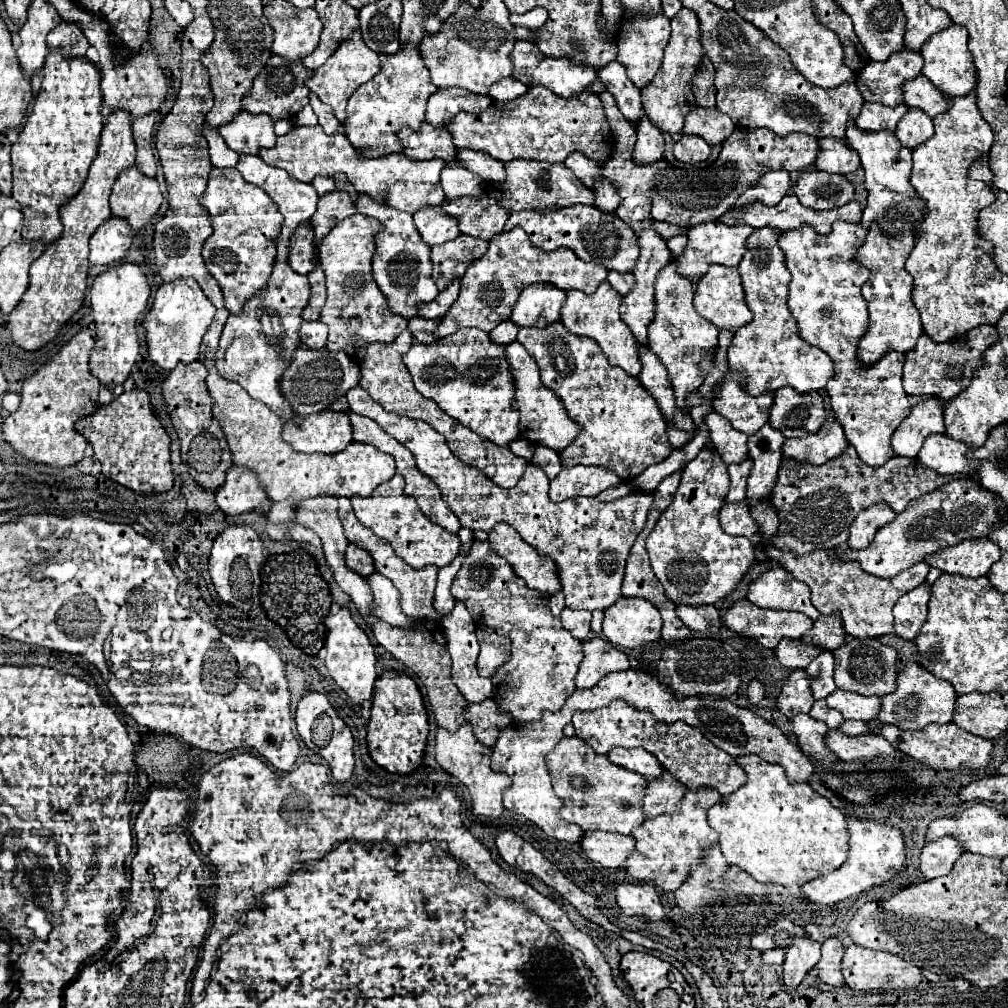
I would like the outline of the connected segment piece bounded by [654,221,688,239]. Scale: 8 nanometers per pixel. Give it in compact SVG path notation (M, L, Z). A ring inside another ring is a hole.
M654 221L654 229L660 233L662 239L670 239L674 235L680 235L680 233L688 231L688 229L678 229L678 227L674 227L670 223L662 223L662 221Z

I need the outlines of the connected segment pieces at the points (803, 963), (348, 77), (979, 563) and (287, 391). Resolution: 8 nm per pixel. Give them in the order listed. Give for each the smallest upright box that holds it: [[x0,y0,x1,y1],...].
[[782,937,820,989],[306,31,380,121],[924,537,998,577],[278,347,360,415]]

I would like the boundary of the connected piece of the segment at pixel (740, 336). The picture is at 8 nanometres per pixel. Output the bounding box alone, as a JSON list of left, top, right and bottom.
[728,227,834,395]

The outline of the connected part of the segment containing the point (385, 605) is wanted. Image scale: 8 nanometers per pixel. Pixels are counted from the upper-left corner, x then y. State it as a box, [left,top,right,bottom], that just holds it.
[366,573,410,627]

